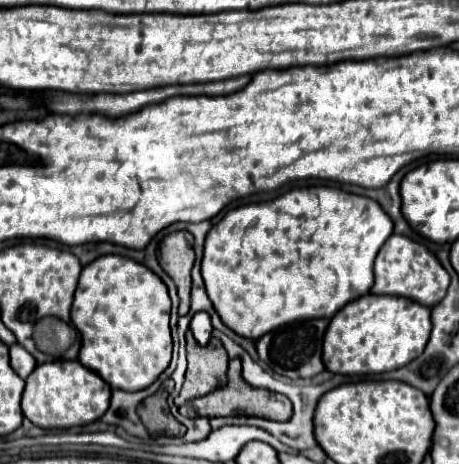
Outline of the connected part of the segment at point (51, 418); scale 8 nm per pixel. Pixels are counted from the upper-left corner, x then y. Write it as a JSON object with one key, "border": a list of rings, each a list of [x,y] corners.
{"border":[[[52,360],[38,364],[26,378],[22,394],[24,416],[40,428],[72,428],[102,418],[110,402],[110,386],[78,360]]]}

